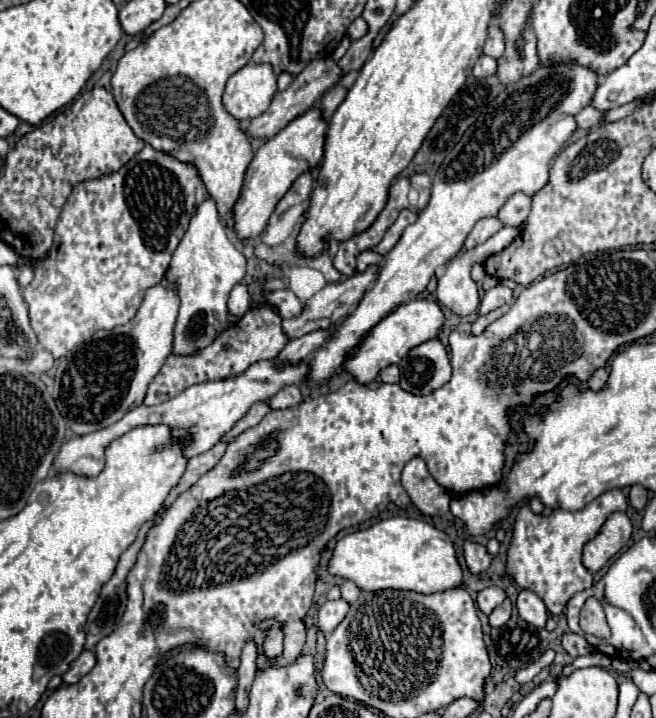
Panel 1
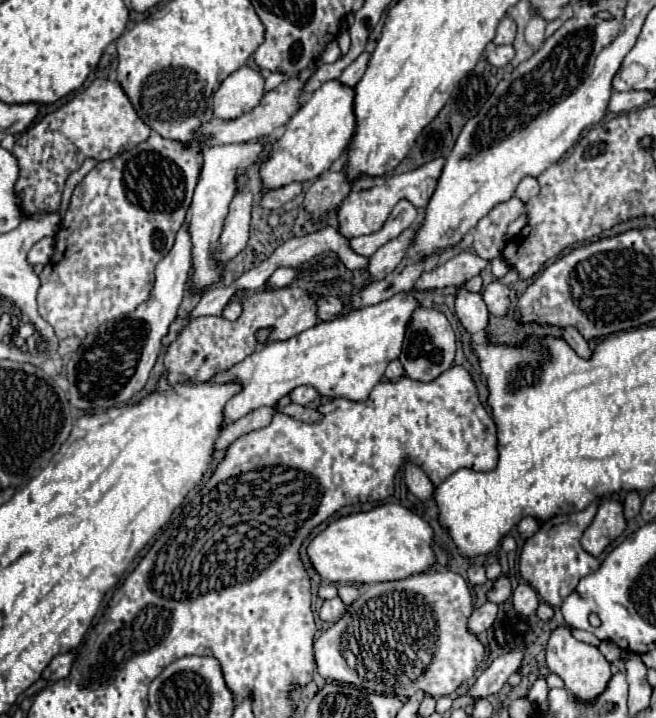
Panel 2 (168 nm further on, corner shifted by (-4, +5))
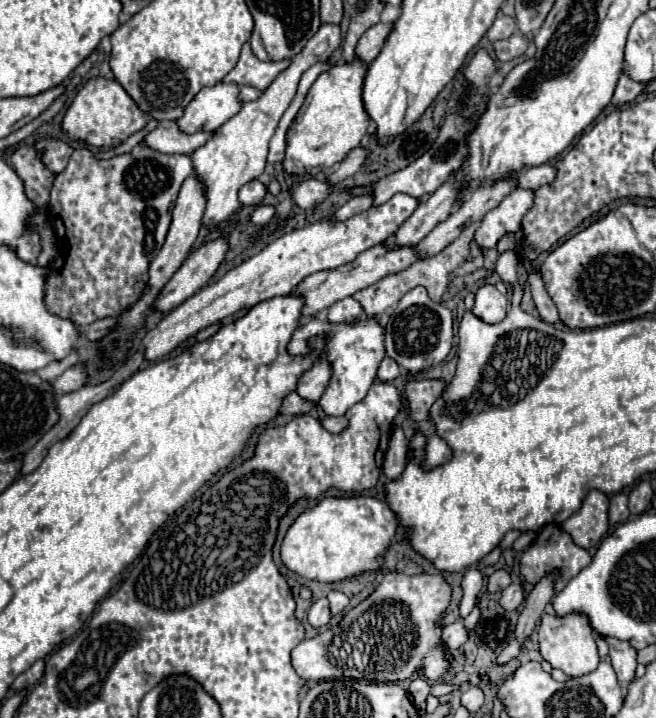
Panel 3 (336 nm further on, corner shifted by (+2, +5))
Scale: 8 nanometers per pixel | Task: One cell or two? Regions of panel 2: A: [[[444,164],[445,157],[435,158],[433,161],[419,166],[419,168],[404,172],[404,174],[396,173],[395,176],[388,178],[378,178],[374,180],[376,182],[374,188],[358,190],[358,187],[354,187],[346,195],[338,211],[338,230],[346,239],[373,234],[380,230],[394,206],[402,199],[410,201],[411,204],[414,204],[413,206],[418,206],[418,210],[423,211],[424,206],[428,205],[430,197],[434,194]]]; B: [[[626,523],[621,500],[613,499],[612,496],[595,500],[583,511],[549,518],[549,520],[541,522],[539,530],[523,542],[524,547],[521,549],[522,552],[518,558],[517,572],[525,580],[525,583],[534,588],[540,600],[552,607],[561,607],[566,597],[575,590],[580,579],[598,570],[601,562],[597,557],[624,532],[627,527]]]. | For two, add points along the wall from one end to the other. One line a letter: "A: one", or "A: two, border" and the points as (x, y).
A: one
B: two, border (601, 499), (580, 538), (580, 544), (596, 557)

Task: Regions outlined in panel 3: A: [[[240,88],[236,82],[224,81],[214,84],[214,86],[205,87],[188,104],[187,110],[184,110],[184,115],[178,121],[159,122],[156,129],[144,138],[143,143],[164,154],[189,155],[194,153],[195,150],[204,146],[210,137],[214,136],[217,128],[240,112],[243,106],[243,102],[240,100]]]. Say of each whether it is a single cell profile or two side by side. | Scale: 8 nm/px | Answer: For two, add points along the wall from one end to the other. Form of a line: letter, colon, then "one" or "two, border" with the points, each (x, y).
A: two, border (177, 121), (177, 125), (188, 133), (198, 130), (214, 131)

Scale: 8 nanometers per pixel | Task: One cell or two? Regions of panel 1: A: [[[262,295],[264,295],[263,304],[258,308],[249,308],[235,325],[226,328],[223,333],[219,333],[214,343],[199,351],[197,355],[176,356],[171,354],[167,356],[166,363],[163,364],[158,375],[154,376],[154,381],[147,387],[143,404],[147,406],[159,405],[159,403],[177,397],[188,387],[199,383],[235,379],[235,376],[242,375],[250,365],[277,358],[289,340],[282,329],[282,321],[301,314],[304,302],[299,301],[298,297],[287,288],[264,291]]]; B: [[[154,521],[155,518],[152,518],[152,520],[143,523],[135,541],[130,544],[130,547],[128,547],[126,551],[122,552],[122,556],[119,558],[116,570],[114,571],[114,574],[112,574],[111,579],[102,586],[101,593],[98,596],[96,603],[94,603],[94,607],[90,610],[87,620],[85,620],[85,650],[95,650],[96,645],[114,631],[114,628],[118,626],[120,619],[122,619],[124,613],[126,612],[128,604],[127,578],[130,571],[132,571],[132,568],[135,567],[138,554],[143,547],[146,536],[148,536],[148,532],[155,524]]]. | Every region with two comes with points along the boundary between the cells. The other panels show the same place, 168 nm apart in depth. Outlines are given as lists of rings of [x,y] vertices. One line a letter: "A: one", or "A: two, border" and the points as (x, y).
A: two, border (263, 304), (270, 303), (277, 310), (282, 320)
B: one

